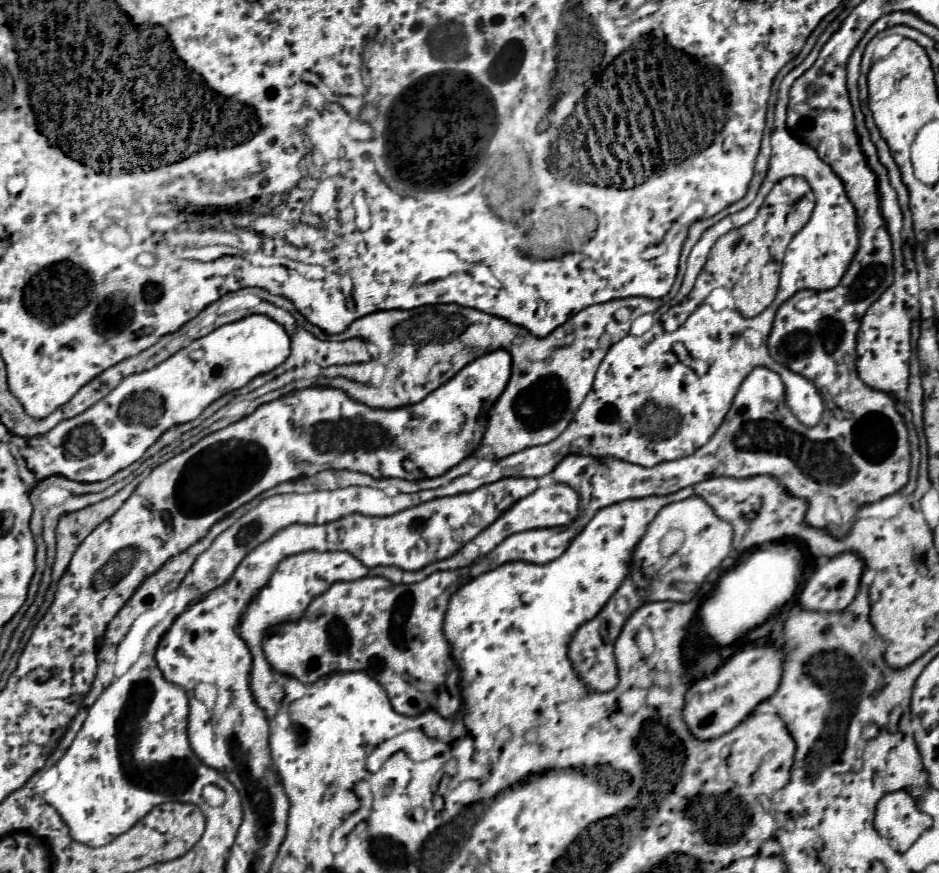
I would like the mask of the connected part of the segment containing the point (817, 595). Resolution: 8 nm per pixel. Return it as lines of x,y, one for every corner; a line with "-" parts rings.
845,551
845,553
839,553
837,557
831,557
823,567
819,567
809,577
807,585
799,595
799,605
813,611
843,611
857,595
863,569
865,569
863,559
853,551

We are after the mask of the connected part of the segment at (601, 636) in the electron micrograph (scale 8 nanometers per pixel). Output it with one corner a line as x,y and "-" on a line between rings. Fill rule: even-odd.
599,613
595,619
587,621
577,629
569,643
569,659
573,669
581,677
583,685
591,691
611,691
617,685
617,665
613,657
613,645
619,635
605,635
605,615

